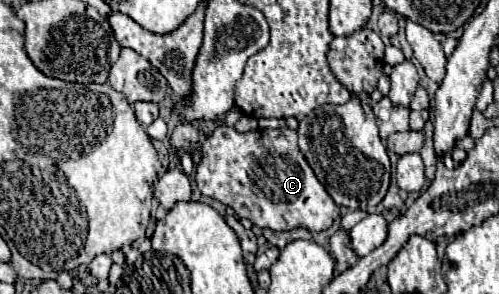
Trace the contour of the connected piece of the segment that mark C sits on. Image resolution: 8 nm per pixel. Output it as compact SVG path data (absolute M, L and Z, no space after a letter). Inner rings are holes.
M222 125L202 145L202 161L196 175L198 189L232 207L238 217L250 219L256 227L270 227L274 231L296 227L312 233L324 231L340 215L338 205L304 161L296 141L296 131L288 127L238 133Z

